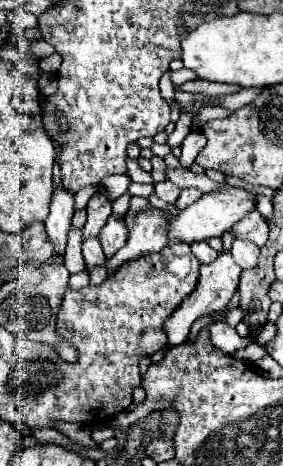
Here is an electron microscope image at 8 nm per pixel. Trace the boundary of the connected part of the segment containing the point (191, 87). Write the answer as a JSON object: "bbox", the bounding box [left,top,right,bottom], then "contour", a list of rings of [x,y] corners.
{"bbox":[174,79,241,96],"contour":[[[196,79],[188,81],[180,86],[174,86],[174,89],[177,90],[177,92],[203,93],[208,96],[218,96],[238,92],[241,90],[241,87],[235,84],[217,83],[203,79]]]}

